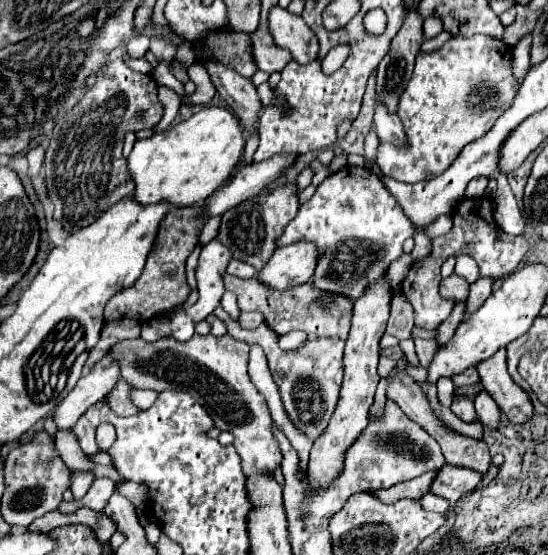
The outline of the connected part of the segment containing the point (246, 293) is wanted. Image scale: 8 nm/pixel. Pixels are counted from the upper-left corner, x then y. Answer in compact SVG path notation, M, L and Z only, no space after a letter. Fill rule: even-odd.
M224 274L226 290L232 290L238 296L240 312L260 312L276 334L286 334L290 330L302 330L308 336L326 336L326 338L348 338L348 326L352 318L352 304L346 298L338 298L334 294L324 294L322 290L312 288L312 284L296 286L296 290L268 290L268 286L256 282L256 278L240 280L230 274Z

